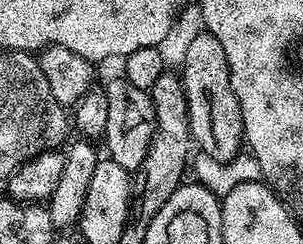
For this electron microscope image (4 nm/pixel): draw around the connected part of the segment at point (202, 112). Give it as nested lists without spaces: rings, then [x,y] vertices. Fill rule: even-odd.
[[[200,32],[197,38],[188,42],[184,50],[182,69],[184,95],[188,105],[188,123],[192,129],[192,141],[208,158],[216,162],[232,162],[245,145],[242,108],[234,88],[230,88],[230,68],[222,44],[213,34]]]

